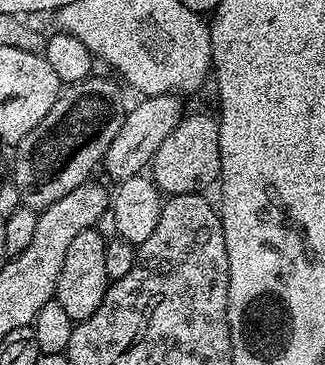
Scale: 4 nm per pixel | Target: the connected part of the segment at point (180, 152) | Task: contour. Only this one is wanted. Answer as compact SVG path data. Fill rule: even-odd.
M187 113L155 152L150 172L156 187L167 195L203 191L219 179L221 170L220 126L215 115Z

